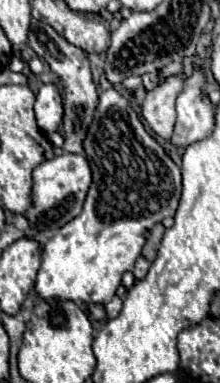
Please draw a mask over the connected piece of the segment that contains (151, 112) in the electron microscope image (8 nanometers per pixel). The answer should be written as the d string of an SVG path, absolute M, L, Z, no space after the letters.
M171 76L155 90L147 92L141 112L151 130L161 138L171 138L175 124L175 98L181 92L181 76Z

